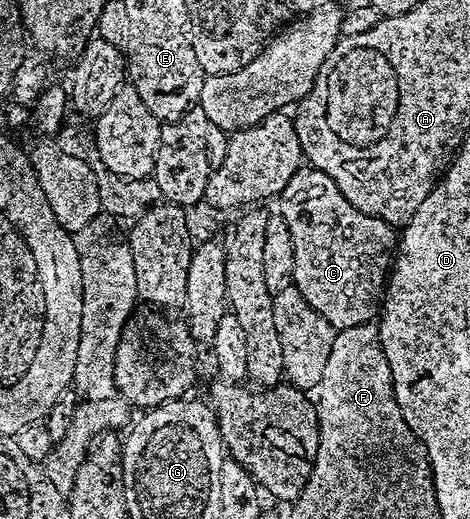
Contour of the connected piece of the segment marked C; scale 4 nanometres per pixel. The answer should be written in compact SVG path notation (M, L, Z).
M315 169L309 172L308 176L305 174L299 180L300 188L298 183L295 190L287 196L288 204L284 207L283 226L292 240L294 263L296 259L296 283L300 286L299 294L313 310L332 328L348 333L356 329L352 327L360 327L363 323L370 322L375 315L377 318L381 314L394 270L394 256L398 251L398 231L392 224L356 209L326 173Z

